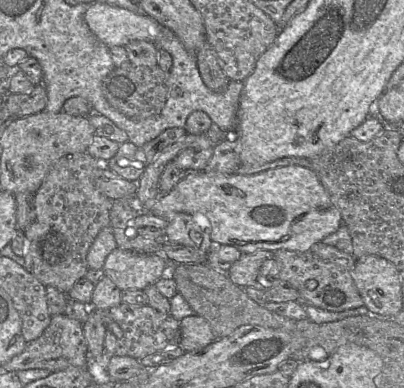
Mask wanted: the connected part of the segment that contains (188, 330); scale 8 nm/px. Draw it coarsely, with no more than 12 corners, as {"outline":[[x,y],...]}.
{"outline":[[199,315],[180,320],[179,348],[205,348],[216,340]]}

